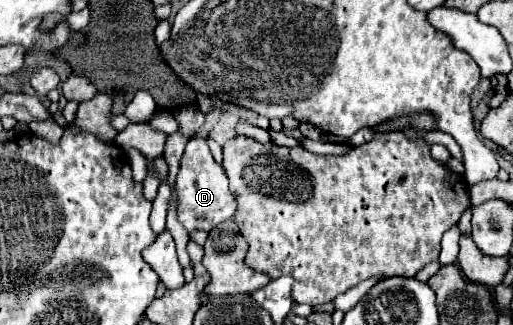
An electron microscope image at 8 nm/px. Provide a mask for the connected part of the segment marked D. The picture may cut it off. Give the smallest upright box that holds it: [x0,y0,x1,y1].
[175,137,237,233]

